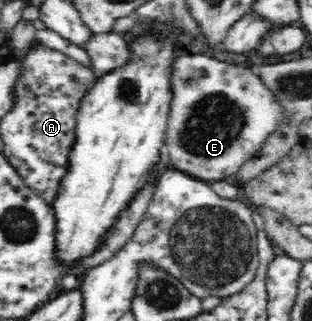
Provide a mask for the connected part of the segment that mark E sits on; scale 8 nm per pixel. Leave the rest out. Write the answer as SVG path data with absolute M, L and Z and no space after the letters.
M202 48L193 54L179 54L174 60L170 91L172 99L164 142L169 154L169 166L204 181L222 181L226 176L236 174L261 148L266 138L287 120L281 103L252 68L248 70L229 63L215 53L202 53Z

